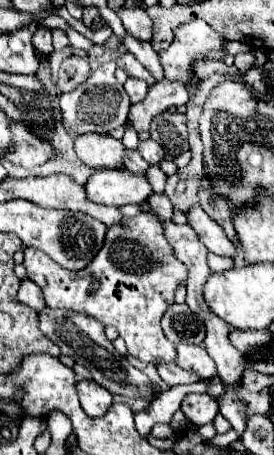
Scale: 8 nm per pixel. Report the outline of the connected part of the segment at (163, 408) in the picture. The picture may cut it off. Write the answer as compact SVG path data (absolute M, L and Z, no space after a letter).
M201 380L201 382L189 384L189 386L175 386L175 388L161 392L159 396L155 396L147 410L134 415L135 426L139 434L146 438L153 424L157 424L157 422L169 424L173 420L173 414L179 410L183 396L189 392L207 392L209 382L211 380Z

